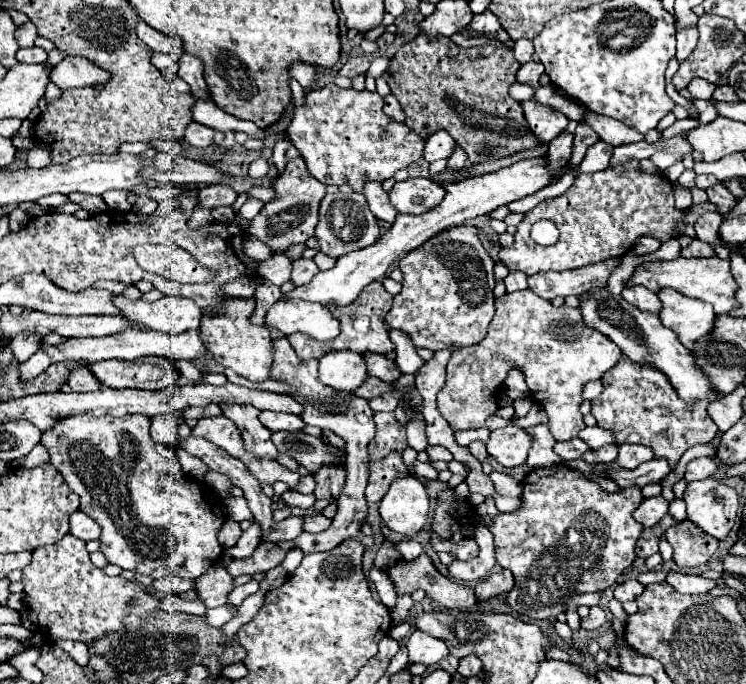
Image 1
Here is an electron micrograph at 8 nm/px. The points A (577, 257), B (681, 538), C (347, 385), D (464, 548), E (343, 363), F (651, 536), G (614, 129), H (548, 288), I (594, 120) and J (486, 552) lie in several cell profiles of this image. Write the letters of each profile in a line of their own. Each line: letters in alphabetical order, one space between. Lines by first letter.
A
B
C E
D
F
G I
H
J

